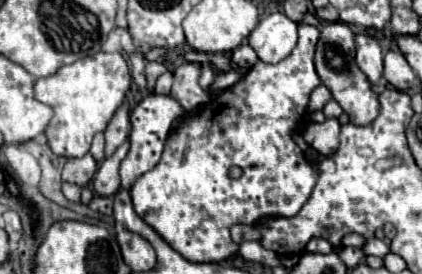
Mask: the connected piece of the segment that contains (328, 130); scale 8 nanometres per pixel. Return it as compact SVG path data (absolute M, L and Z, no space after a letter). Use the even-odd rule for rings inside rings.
M326 119L324 123L310 123L304 131L304 139L310 147L314 147L320 155L332 155L338 147L340 123L338 119Z

